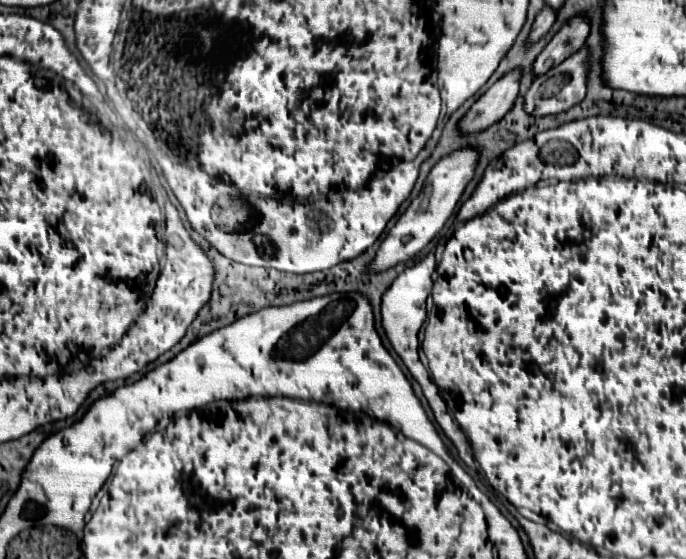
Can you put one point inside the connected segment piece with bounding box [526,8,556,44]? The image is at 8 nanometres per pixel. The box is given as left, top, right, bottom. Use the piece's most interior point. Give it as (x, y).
(545, 19)

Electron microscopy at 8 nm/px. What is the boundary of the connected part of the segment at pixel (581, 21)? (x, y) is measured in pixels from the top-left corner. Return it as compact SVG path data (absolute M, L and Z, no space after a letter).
M576 16L576 18L568 20L560 28L560 32L550 40L550 44L534 60L534 64L532 64L534 76L546 74L550 68L564 62L570 54L578 52L588 38L588 30L590 30L590 26L588 26L586 18Z

